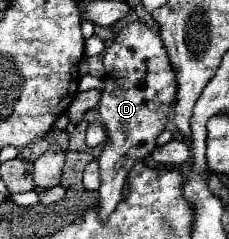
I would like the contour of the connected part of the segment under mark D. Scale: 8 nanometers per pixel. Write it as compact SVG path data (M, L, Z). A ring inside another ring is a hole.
M139 20L121 28L117 38L105 48L103 66L105 90L99 102L99 116L107 130L107 144L99 158L99 206L101 218L107 220L121 200L123 184L131 166L147 158L157 146L157 136L165 130L171 104L177 96L177 80L159 32Z

